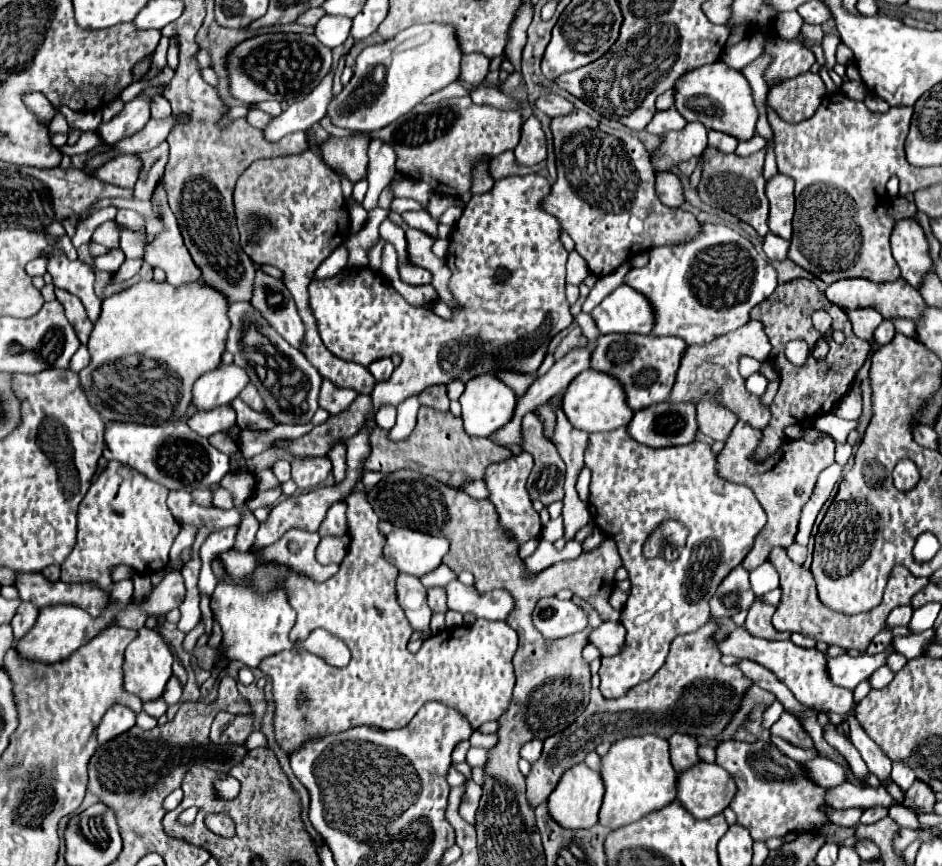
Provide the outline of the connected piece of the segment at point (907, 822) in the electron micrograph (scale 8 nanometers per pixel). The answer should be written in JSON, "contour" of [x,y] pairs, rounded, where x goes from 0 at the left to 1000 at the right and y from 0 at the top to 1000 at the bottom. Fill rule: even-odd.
{"contour":[[[948,928],[946,933],[944,933],[944,942],[954,952],[954,954],[959,954],[959,956],[967,956],[967,958],[978,958],[980,954],[976,952],[976,947],[973,947],[973,942],[969,940],[969,938],[965,938],[961,931],[956,931],[956,928]]]}

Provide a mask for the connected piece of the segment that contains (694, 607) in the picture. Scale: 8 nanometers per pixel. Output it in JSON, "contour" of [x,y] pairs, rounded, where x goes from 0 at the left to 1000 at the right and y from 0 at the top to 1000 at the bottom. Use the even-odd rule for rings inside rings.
{"contour":[[[661,492],[649,499],[627,501],[621,522],[621,536],[630,545],[625,570],[627,598],[644,621],[653,624],[661,656],[668,661],[670,672],[670,684],[659,709],[659,721],[666,727],[663,748],[656,756],[639,760],[636,773],[638,801],[642,806],[657,806],[663,804],[672,792],[689,785],[704,769],[710,744],[717,734],[738,730],[738,725],[744,725],[753,716],[755,688],[768,667],[780,654],[785,654],[793,637],[799,633],[801,619],[810,612],[814,596],[797,564],[772,557],[761,547],[761,524],[757,524],[755,513],[748,510],[734,510],[712,517],[689,517],[674,510]],[[704,600],[719,600],[731,610],[729,628],[721,633],[721,644],[714,649],[704,644],[687,647],[680,640],[685,624]]]}

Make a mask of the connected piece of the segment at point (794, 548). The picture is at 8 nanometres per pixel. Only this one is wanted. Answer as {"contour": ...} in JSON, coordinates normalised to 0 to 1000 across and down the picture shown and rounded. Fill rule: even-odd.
{"contour":[[[840,628],[840,633],[835,633],[835,640],[838,640],[838,644],[842,647],[842,649],[846,649],[846,651],[852,651],[855,649],[855,644],[857,644],[857,630],[850,630],[850,628]]]}

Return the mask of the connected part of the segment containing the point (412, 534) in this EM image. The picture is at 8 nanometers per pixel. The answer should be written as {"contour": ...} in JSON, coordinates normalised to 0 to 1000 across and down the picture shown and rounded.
{"contour":[[[417,610],[411,617],[407,640],[424,661],[447,667],[453,661],[460,661],[475,637],[477,624],[472,619],[455,619],[434,610]]]}

